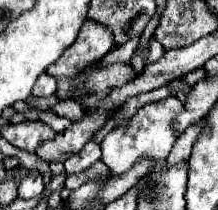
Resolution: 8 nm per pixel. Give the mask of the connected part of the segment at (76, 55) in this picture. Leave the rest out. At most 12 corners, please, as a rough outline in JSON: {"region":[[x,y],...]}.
{"region":[[87,20],[47,74],[75,76],[113,48],[107,26]]}

